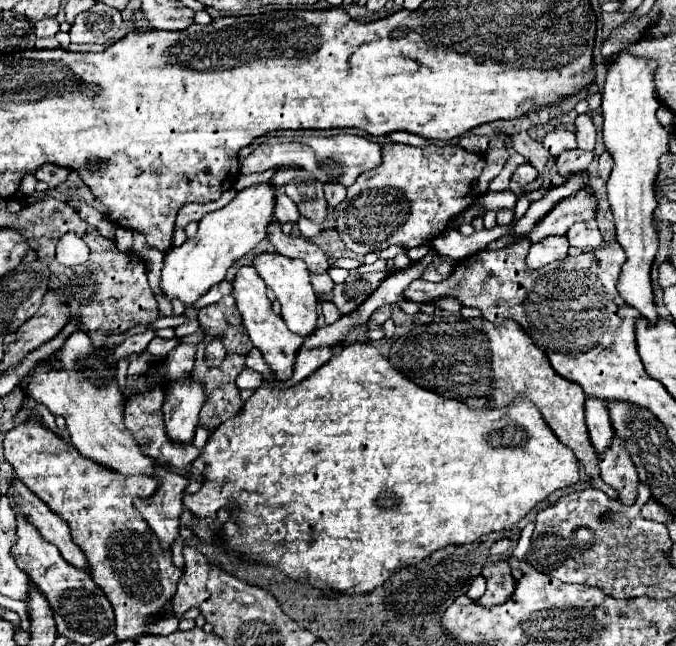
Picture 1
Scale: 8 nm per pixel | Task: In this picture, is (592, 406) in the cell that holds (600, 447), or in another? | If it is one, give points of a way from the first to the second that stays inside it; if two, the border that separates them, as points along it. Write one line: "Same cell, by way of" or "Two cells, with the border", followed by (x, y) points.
Same cell, by way of (602, 436)

